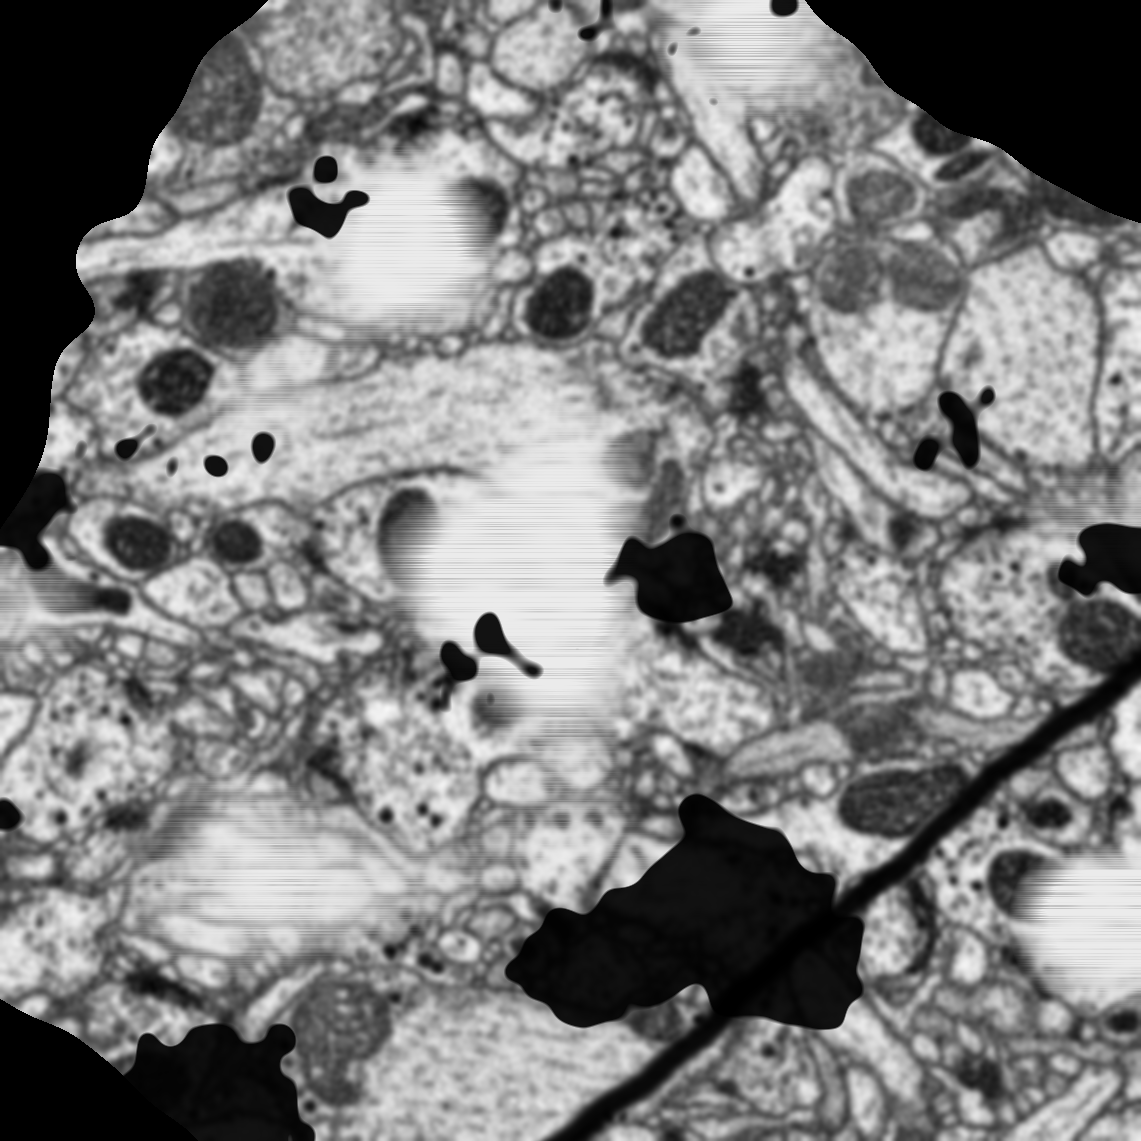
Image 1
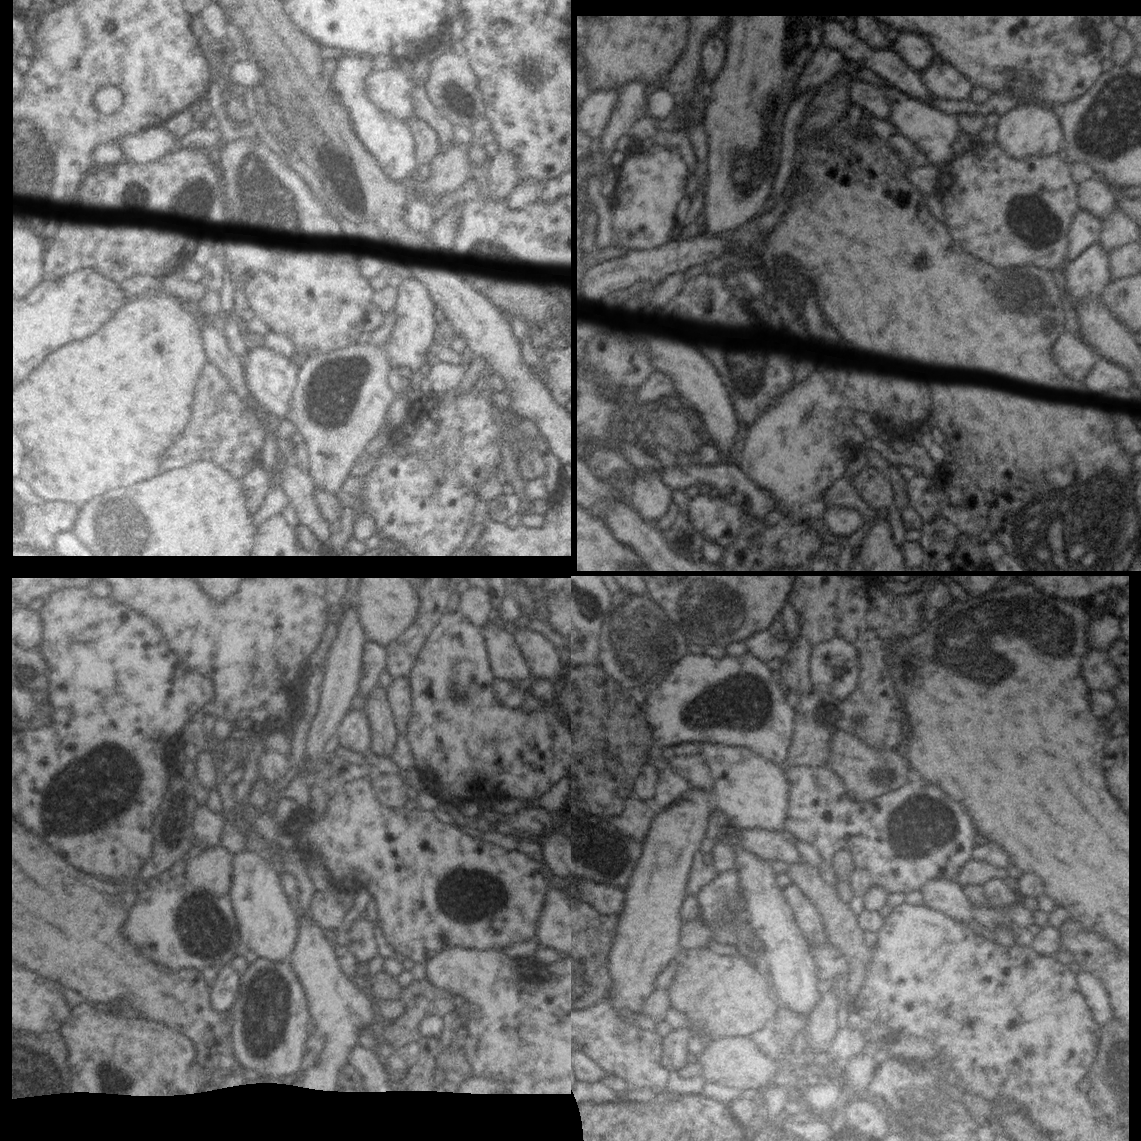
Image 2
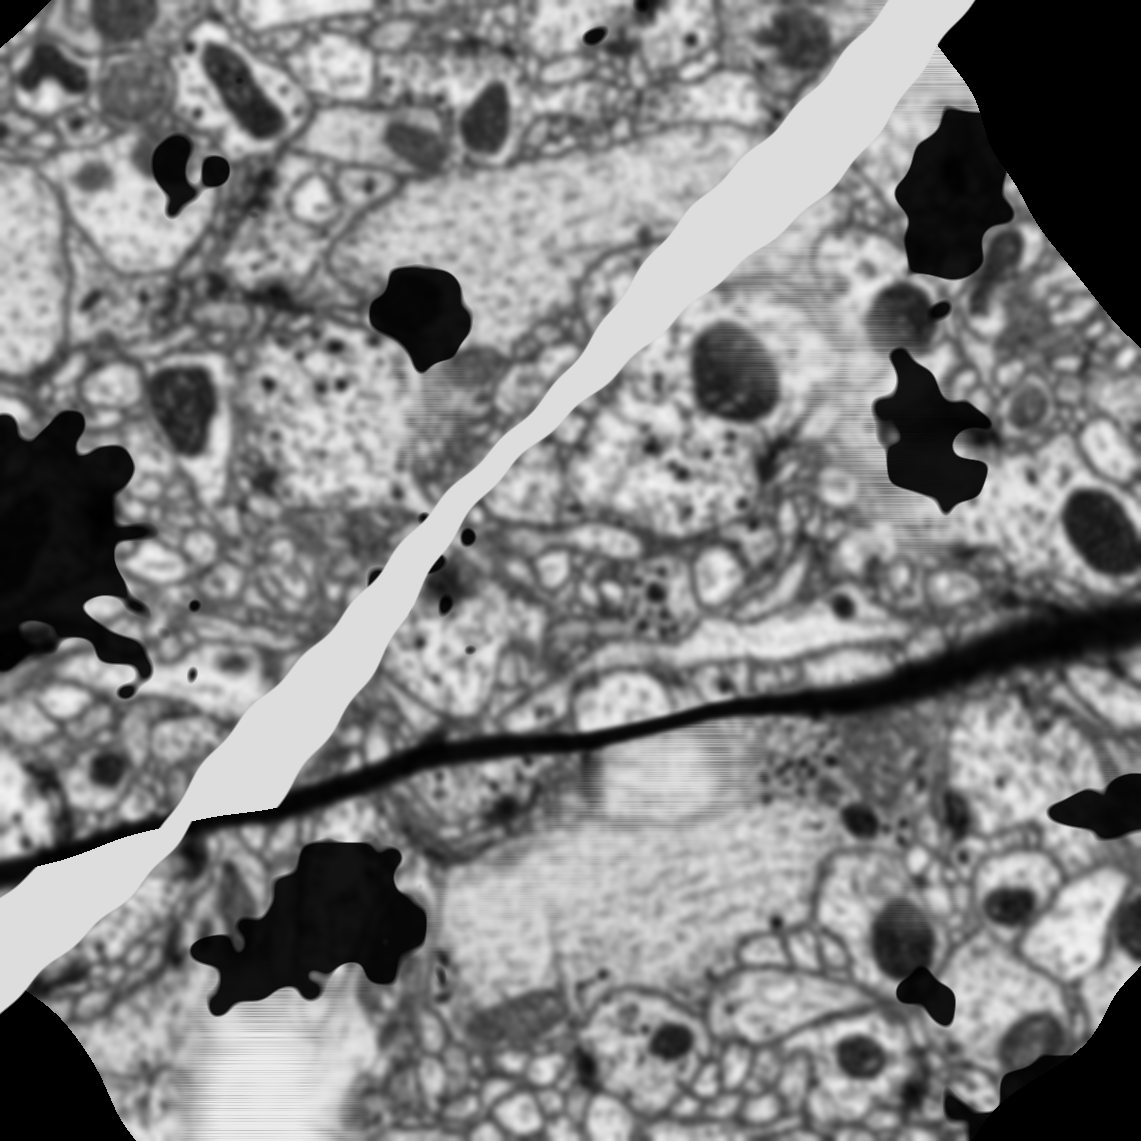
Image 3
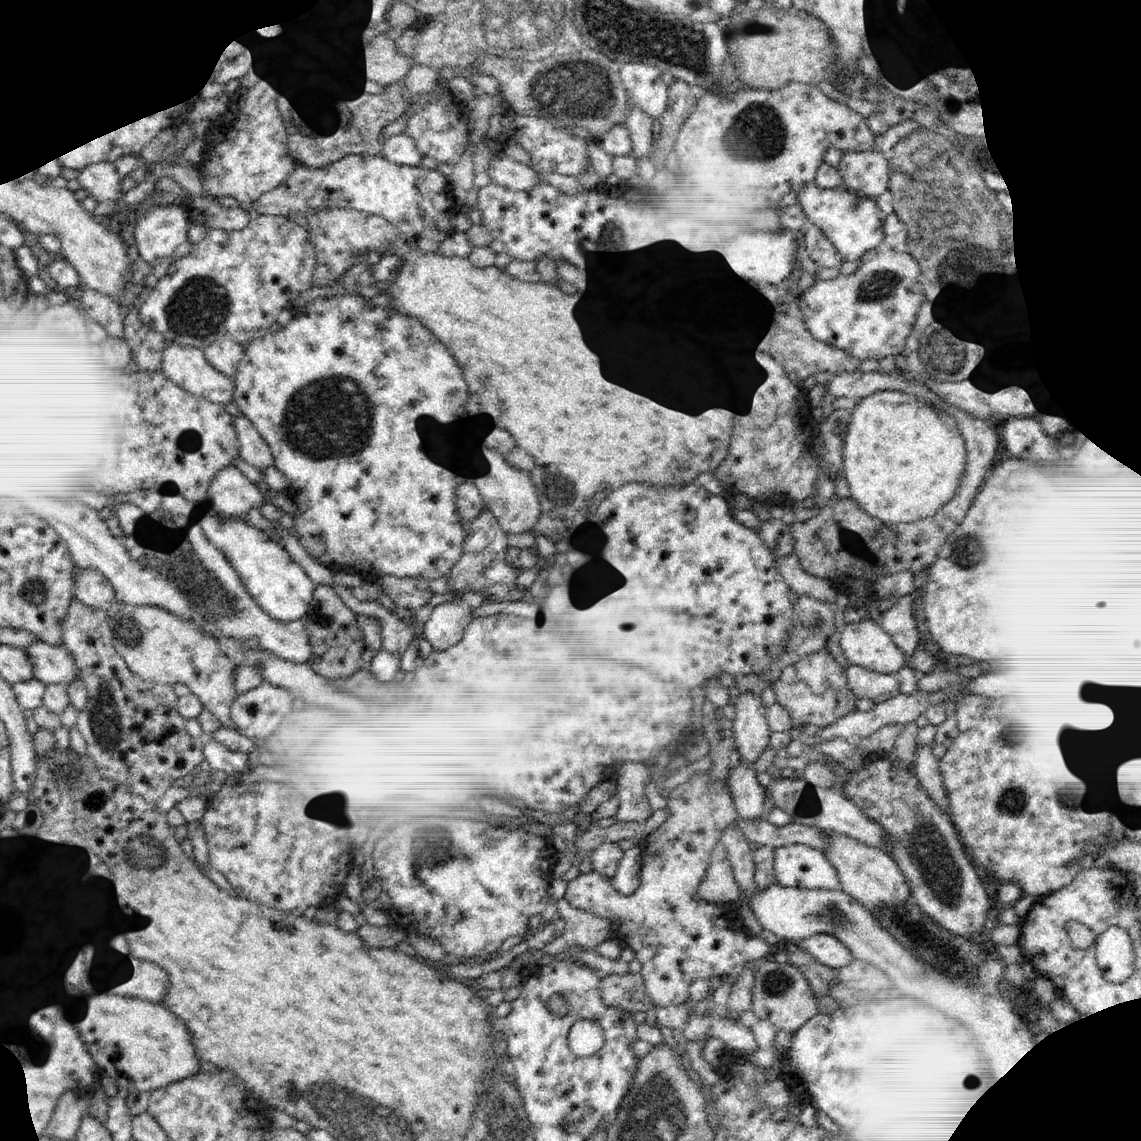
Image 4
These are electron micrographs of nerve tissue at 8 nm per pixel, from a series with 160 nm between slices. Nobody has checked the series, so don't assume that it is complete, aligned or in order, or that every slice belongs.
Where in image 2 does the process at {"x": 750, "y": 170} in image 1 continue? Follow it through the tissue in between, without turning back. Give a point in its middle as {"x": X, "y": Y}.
{"x": 647, "y": 939}

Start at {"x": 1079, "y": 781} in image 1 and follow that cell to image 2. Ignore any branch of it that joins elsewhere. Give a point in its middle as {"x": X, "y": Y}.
{"x": 390, "y": 89}

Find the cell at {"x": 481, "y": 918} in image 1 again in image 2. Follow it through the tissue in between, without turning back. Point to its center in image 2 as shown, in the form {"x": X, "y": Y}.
{"x": 877, "y": 489}

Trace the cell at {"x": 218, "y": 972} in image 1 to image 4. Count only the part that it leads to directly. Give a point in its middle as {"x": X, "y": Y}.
{"x": 13, "y": 664}

